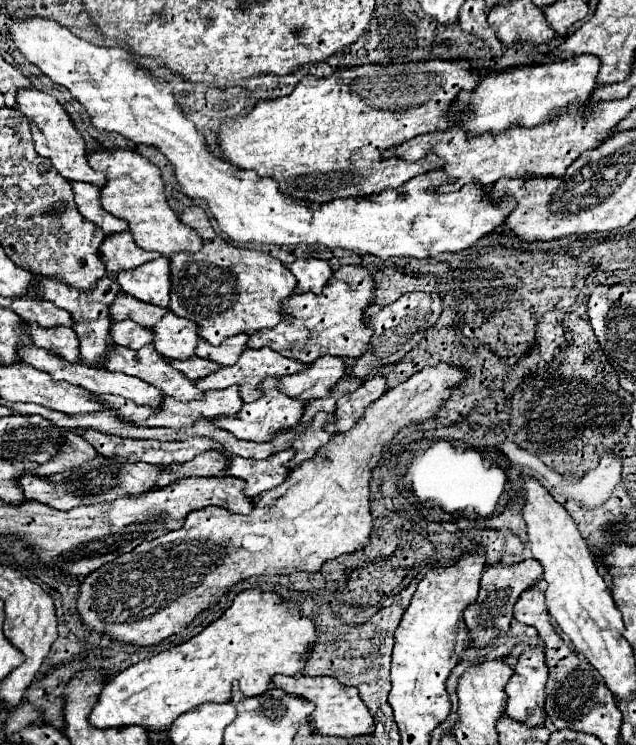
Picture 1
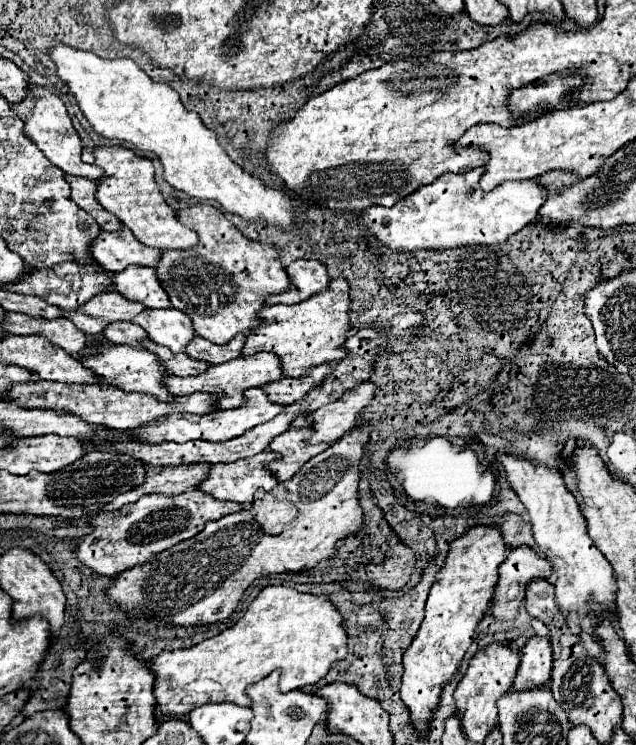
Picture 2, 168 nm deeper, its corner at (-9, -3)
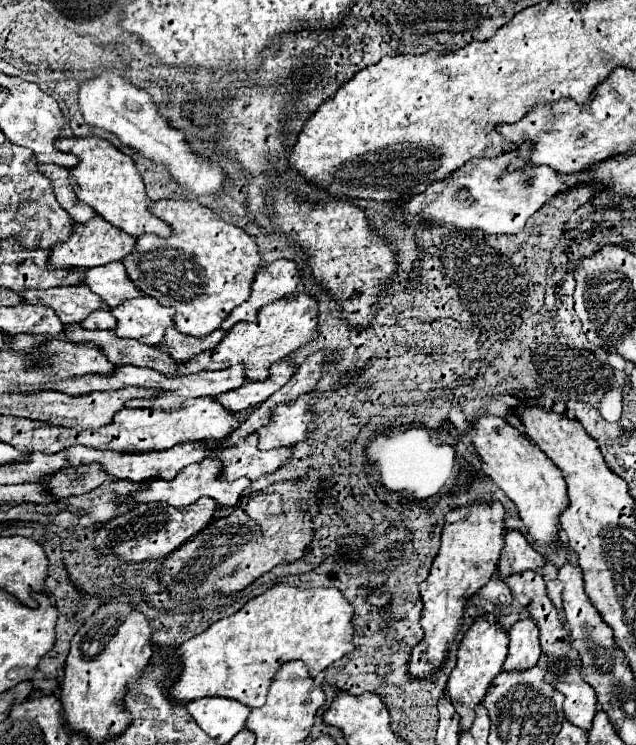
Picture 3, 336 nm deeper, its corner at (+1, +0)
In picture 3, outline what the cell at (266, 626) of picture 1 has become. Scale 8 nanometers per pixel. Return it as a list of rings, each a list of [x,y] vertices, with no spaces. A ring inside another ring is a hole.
[[[276,584],[264,594],[248,600],[244,608],[240,608],[236,614],[214,622],[208,630],[192,636],[190,640],[186,640],[174,650],[180,660],[182,674],[172,680],[170,696],[182,704],[188,704],[204,696],[224,696],[224,698],[238,700],[250,708],[258,708],[264,704],[268,684],[282,662],[302,660],[308,666],[308,674],[314,678],[330,664],[334,664],[338,658],[348,654],[354,648],[352,644],[354,630],[350,622],[352,616],[354,616],[352,604],[336,588],[300,590],[300,588]]]

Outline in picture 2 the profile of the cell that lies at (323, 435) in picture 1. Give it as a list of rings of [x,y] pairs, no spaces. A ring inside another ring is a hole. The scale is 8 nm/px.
[[[288,429],[286,433],[274,437],[266,451],[274,451],[280,455],[280,459],[270,463],[270,471],[278,481],[290,479],[306,461],[310,461],[314,455],[322,453],[328,443],[310,445],[308,437],[312,435],[310,429]]]

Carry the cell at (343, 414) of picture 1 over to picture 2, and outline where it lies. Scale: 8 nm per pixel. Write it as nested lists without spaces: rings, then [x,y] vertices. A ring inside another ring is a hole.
[[[366,381],[360,387],[342,393],[334,403],[316,409],[314,419],[310,419],[314,429],[310,441],[328,445],[338,441],[344,433],[348,433],[354,427],[358,413],[370,403],[374,391],[376,385]]]

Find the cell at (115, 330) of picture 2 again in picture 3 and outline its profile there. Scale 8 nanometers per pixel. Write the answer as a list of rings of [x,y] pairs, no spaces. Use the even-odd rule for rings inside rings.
[[[96,310],[96,312],[92,312],[92,316],[88,316],[88,320],[84,320],[82,326],[86,330],[114,330],[116,328],[116,318],[110,312]]]

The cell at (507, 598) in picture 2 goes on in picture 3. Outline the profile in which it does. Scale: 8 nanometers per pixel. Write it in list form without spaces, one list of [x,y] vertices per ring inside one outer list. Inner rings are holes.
[[[512,530],[506,534],[506,546],[502,550],[496,574],[500,580],[506,576],[512,576],[512,572],[524,572],[524,570],[538,570],[546,564],[546,558],[540,556],[528,542],[526,538]]]

